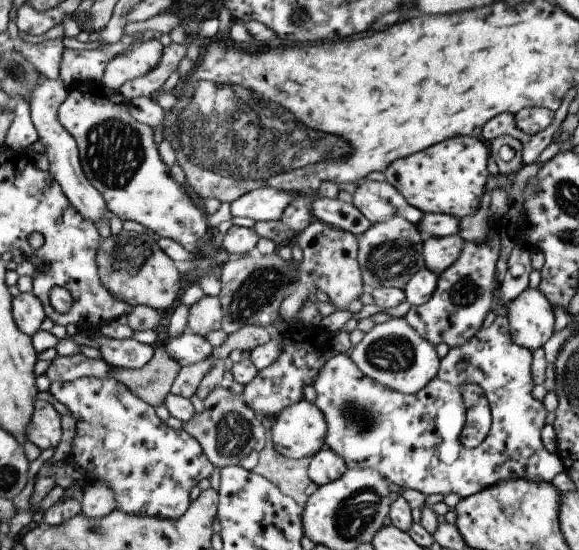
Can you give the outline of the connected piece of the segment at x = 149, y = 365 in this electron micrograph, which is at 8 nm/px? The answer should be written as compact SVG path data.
M163 342L156 343L152 358L139 369L111 367L109 376L121 382L140 400L156 408L163 404L172 381L181 366L164 352Z

